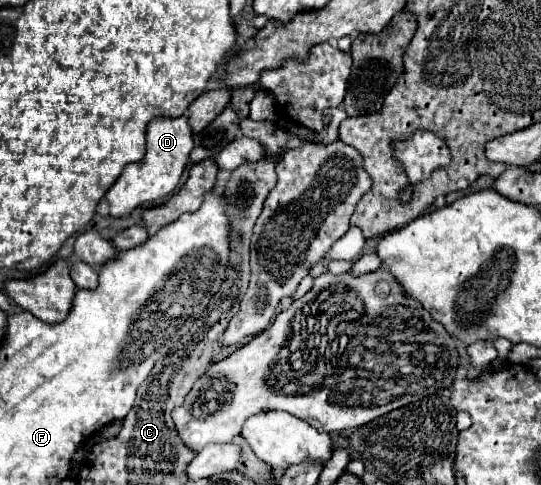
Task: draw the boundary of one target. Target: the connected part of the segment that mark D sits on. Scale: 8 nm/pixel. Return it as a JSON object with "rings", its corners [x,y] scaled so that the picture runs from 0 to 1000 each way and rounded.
{"rings":[[[294,239],[279,247],[272,260],[272,318],[264,322],[264,330],[235,338],[216,375],[194,400],[205,425],[205,445],[235,445],[246,429],[264,421],[287,421],[290,412],[316,400],[331,379],[331,367],[349,334],[353,309],[357,309],[357,276],[346,239],[331,243]]]}

